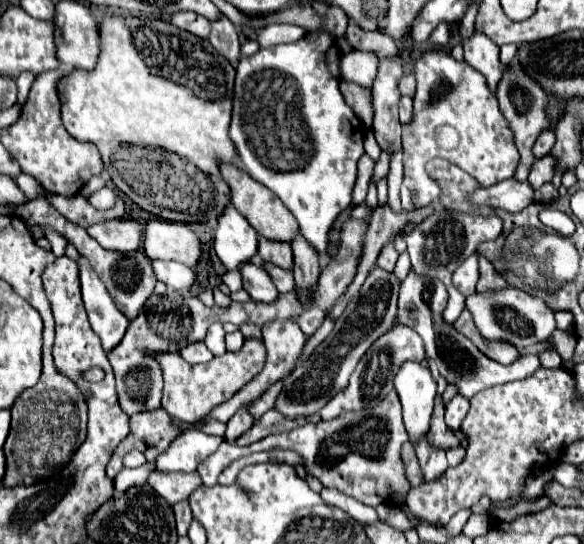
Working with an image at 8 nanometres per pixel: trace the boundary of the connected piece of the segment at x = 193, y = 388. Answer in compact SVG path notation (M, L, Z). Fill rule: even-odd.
M247 338L239 352L225 352L207 364L187 364L179 354L159 354L159 364L165 378L163 408L181 422L201 420L215 406L231 400L241 386L245 386L255 374L259 374L259 370L263 370L265 354L265 344L257 338Z

